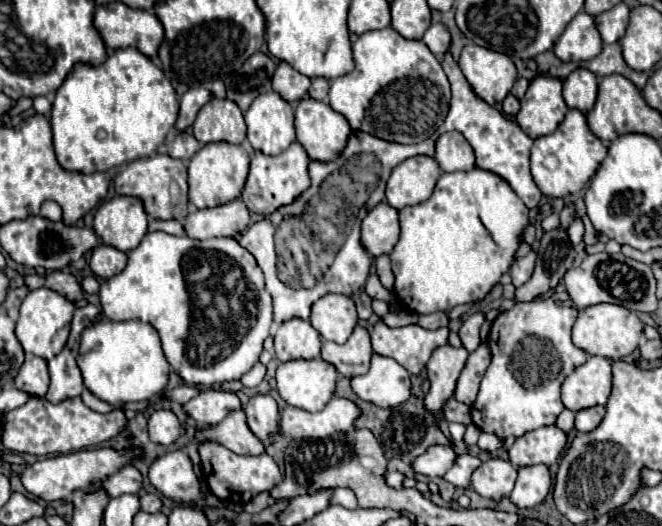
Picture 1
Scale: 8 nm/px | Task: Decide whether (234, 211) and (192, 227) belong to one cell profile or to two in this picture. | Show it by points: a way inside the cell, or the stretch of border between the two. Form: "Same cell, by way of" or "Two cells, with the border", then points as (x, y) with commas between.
Same cell, by way of (214, 219)

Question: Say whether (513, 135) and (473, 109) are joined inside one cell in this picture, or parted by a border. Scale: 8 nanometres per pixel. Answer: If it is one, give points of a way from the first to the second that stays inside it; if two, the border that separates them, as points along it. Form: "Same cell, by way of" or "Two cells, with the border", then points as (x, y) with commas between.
Same cell, by way of (513, 134)

